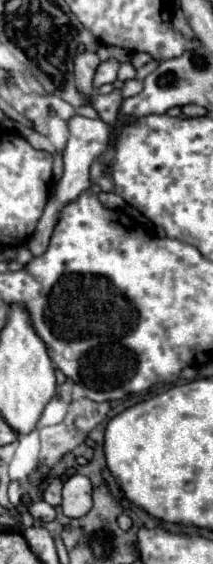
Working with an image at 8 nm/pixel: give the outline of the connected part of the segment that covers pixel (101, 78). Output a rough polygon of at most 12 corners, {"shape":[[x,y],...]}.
{"shape":[[119,60],[101,62],[93,78],[95,88],[117,80]]}

